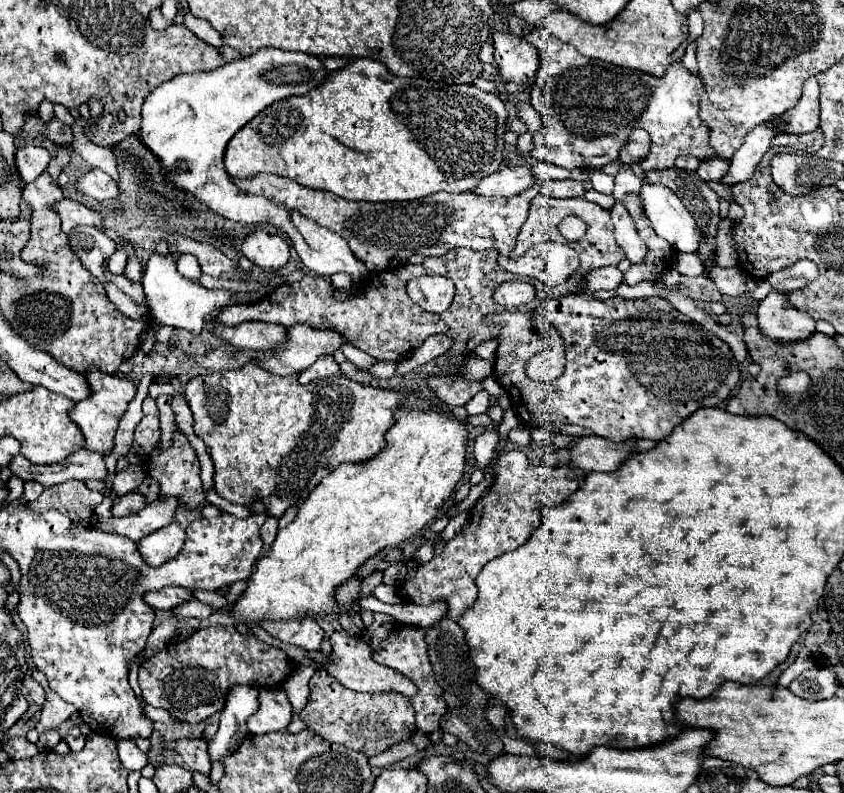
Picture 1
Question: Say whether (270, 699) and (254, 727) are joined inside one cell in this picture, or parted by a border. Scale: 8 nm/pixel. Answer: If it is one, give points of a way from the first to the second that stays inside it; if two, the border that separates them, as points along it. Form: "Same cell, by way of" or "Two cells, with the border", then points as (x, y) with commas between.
Same cell, by way of (265, 718)

